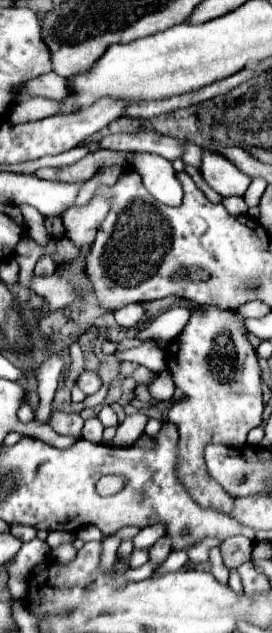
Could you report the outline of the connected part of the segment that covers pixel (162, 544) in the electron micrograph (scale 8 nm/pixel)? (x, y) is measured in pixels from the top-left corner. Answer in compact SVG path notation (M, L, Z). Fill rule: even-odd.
M168 535L161 537L150 549L149 560L163 562L171 552L171 538Z

